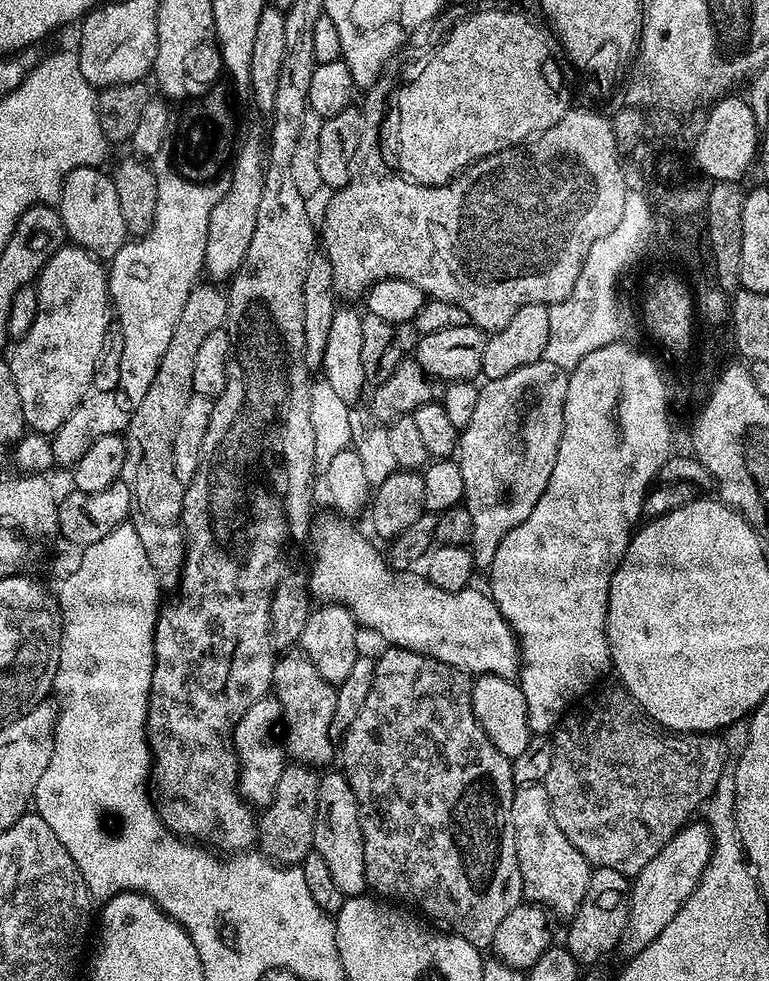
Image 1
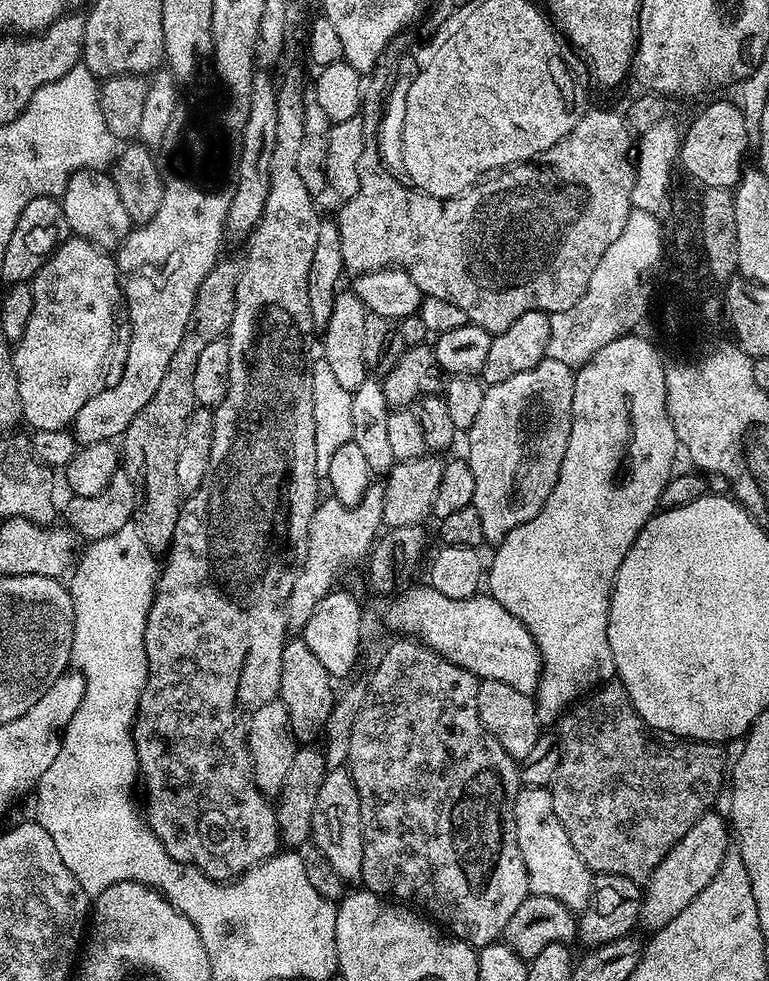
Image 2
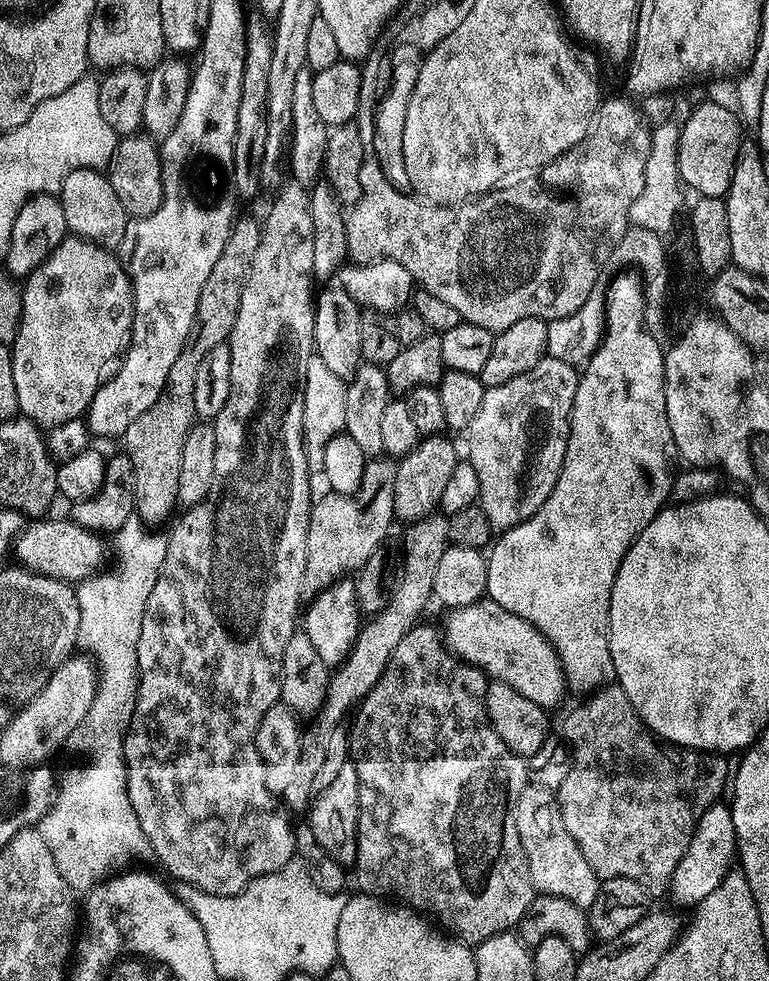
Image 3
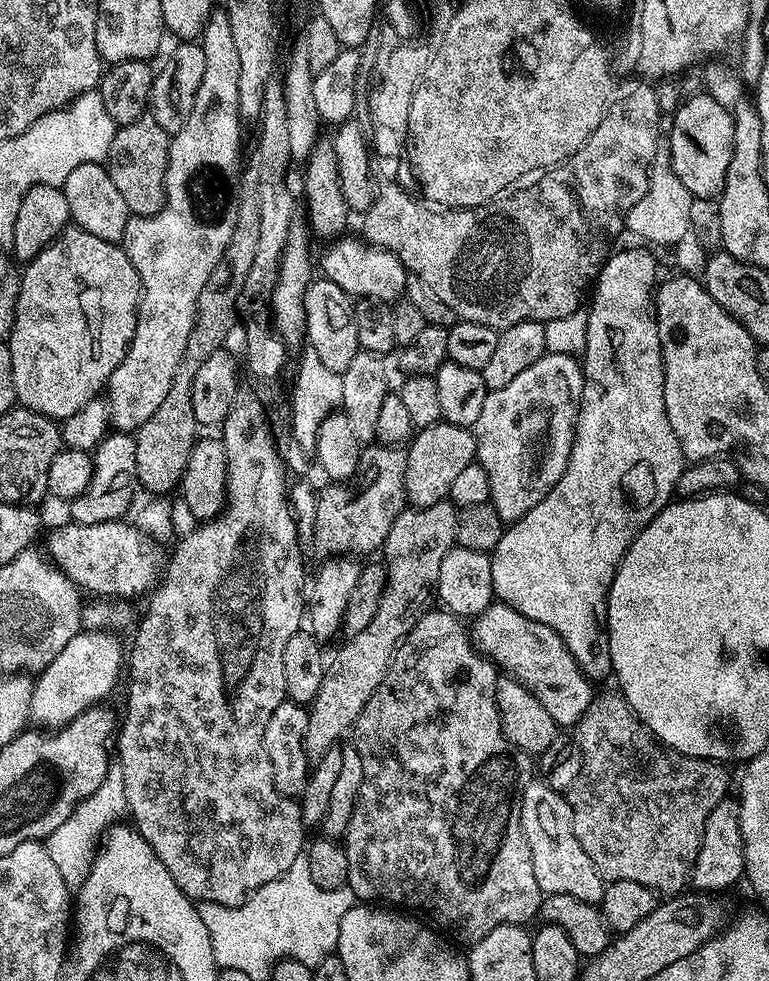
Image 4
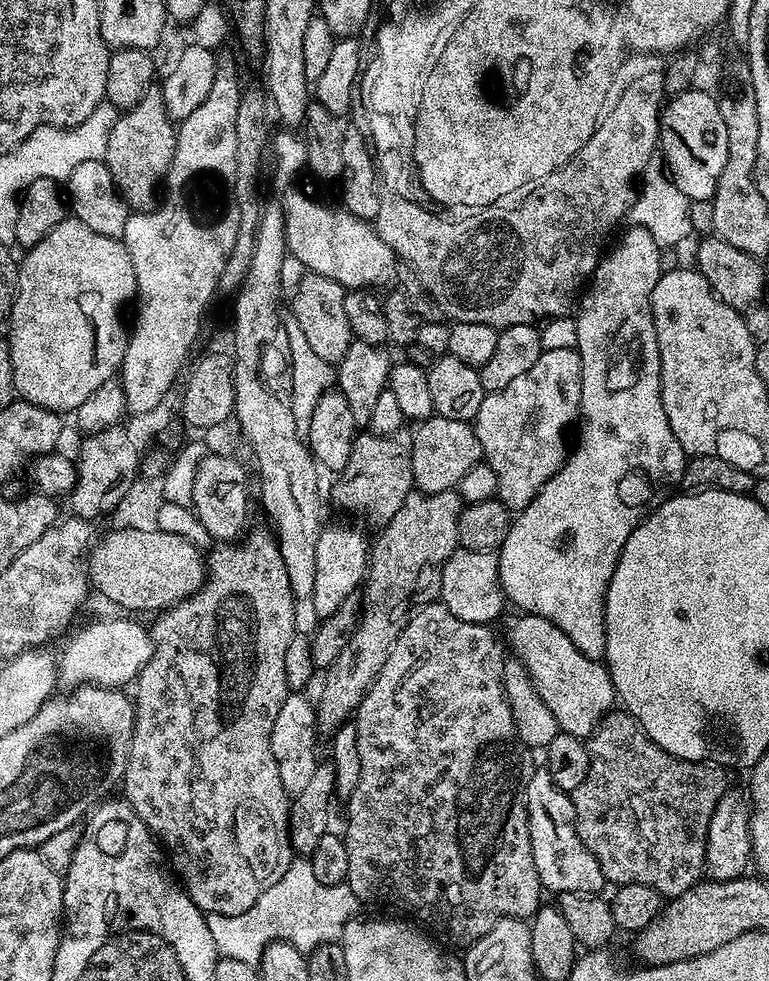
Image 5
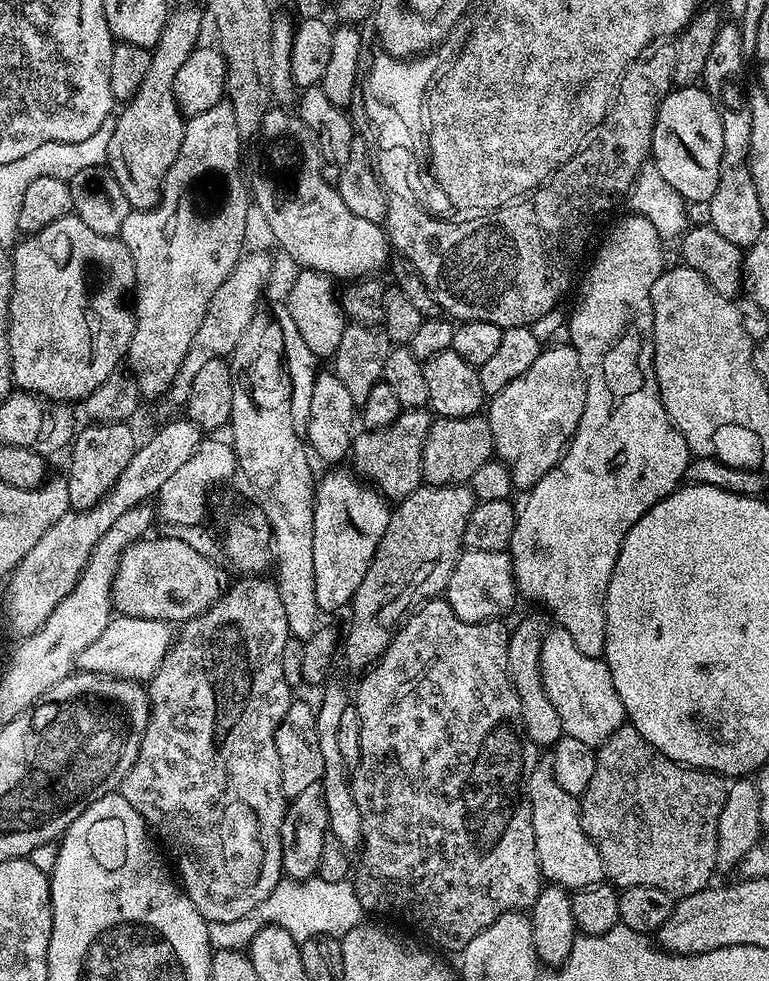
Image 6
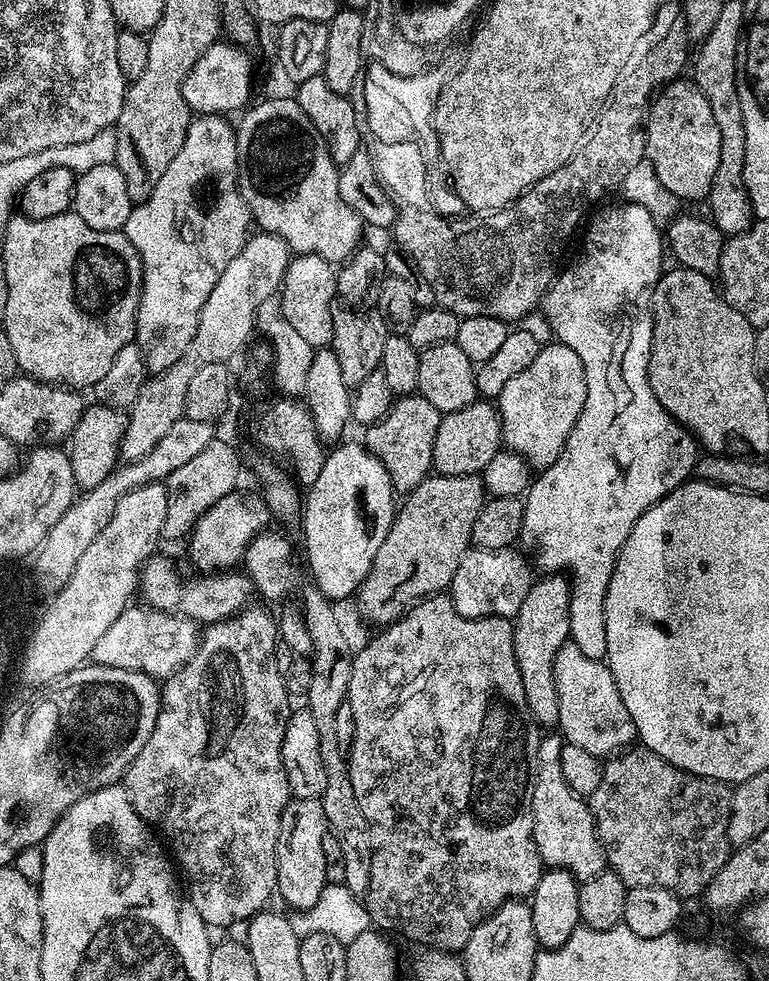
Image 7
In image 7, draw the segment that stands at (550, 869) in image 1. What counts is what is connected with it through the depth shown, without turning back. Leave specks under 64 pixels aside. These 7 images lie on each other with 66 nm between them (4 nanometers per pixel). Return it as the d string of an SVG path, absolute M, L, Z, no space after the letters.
M544 734L538 740L536 774L532 782L534 842L540 859L548 868L566 870L583 882L605 871L604 848L596 833L589 801L570 790L570 782L562 774L562 746L565 741L556 734Z

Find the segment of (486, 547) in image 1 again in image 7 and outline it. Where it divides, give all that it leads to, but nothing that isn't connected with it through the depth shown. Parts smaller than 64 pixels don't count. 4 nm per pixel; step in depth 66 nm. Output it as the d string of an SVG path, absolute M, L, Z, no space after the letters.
M559 342L545 343L538 358L516 375L511 382L506 382L502 394L498 397L500 413L500 438L503 447L516 452L528 467L543 470L554 466L564 449L578 414L586 402L586 374L582 370L582 358L570 350L570 346Z

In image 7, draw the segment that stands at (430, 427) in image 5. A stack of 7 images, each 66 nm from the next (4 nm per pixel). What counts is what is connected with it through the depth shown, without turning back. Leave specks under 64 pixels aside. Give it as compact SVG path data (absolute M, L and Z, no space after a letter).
M477 398L462 410L443 413L438 434L434 434L433 469L442 476L474 476L483 473L494 454L502 451L500 413L495 403Z

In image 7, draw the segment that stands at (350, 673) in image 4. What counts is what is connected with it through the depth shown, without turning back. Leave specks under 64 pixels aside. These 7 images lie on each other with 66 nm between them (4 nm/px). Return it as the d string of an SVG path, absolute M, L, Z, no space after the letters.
M430 474L413 492L407 493L390 526L390 534L386 534L386 542L382 542L382 546L378 546L378 554L374 554L374 566L370 566L370 574L366 574L354 597L355 603L360 603L361 614L370 623L380 624L376 626L387 626L400 619L413 604L443 593L452 583L458 562L462 562L472 544L474 518L478 518L478 510L482 510L485 499L484 482L479 475Z

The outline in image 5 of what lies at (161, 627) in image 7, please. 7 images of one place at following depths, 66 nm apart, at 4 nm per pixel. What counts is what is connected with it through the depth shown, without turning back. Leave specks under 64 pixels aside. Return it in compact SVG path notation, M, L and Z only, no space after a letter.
M124 618L128 620L96 620L88 624L68 645L64 653L58 656L58 684L61 689L71 690L86 684L94 684L97 688L123 689L131 685L139 676L142 666L150 662L152 657L152 638L147 627L139 624L139 619Z

